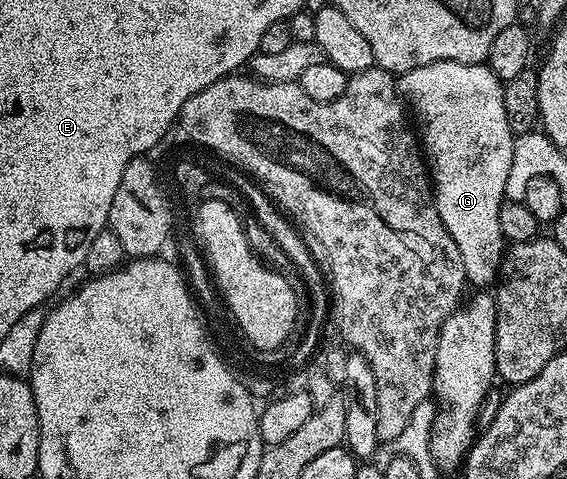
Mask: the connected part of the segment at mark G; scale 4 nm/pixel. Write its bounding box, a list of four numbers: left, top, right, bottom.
[397,62,515,285]

